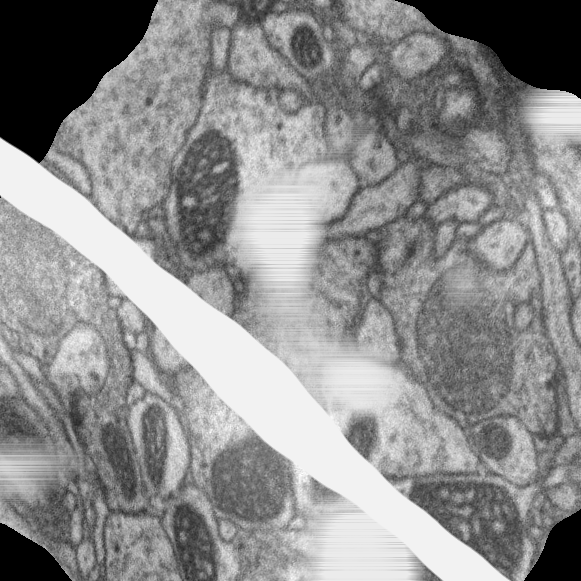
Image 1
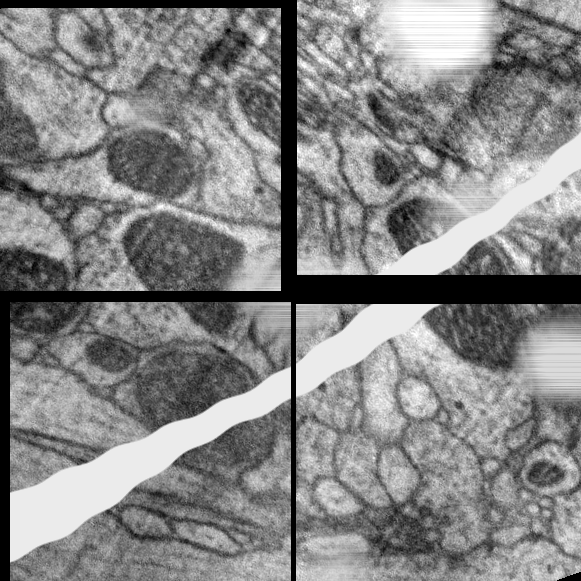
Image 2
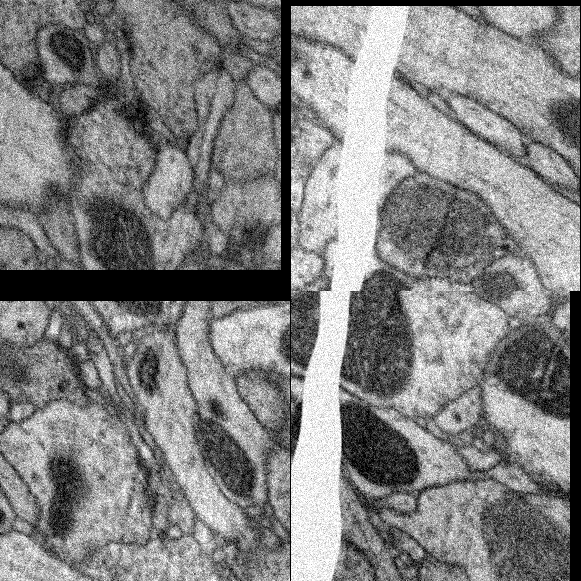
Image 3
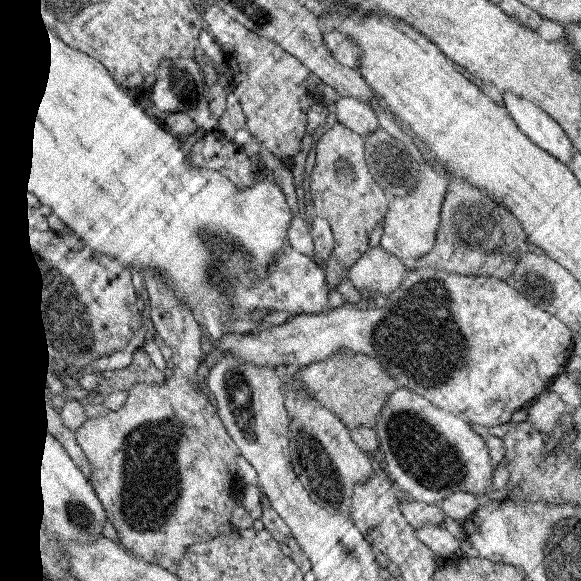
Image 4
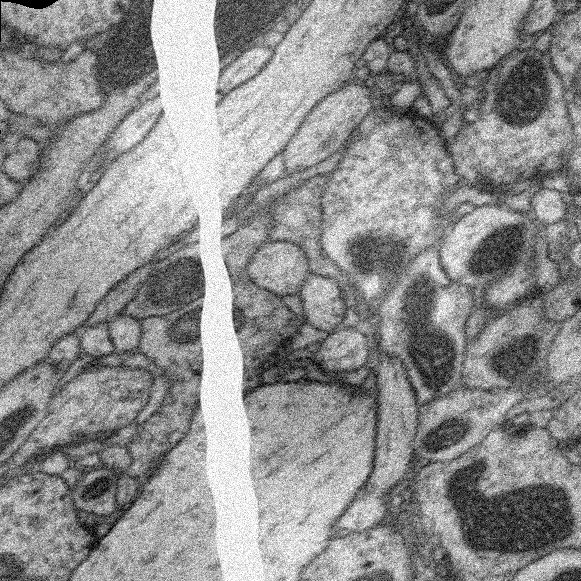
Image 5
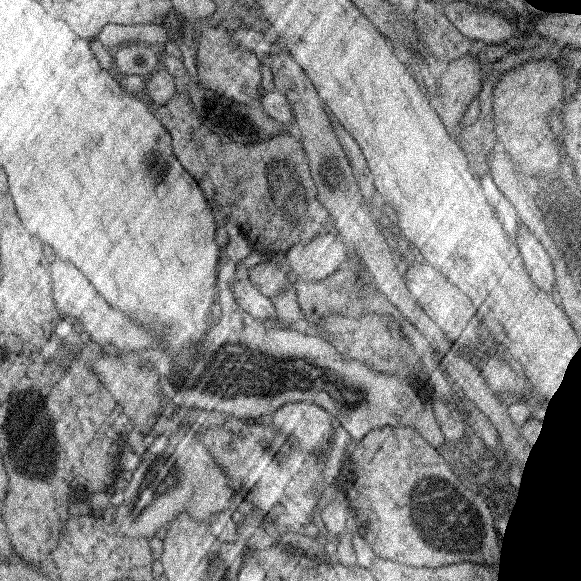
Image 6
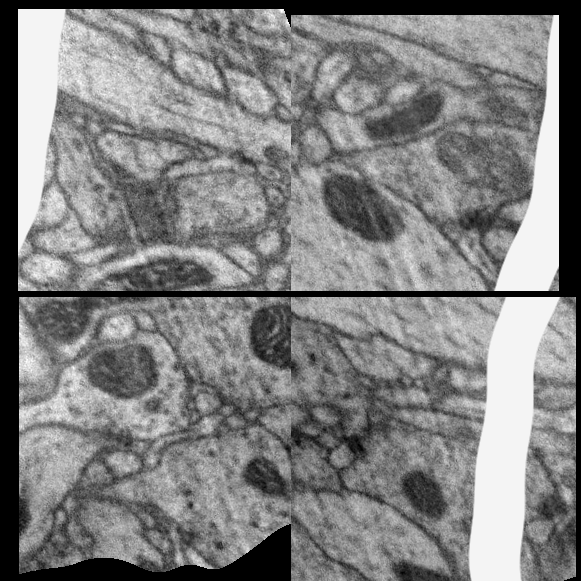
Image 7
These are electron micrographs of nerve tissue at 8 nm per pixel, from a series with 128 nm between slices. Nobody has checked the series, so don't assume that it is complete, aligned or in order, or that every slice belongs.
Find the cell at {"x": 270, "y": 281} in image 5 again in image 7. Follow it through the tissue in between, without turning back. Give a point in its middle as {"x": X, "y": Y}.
{"x": 48, "y": 209}

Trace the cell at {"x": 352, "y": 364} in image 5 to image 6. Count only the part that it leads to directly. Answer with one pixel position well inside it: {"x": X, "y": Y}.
{"x": 259, "y": 306}

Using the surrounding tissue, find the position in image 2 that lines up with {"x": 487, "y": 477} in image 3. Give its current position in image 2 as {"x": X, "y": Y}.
{"x": 32, "y": 171}

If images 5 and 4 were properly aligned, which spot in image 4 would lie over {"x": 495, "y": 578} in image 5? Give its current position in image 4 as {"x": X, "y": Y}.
{"x": 94, "y": 458}

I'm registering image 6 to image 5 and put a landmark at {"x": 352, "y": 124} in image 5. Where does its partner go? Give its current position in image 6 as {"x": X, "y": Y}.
{"x": 451, "y": 346}

